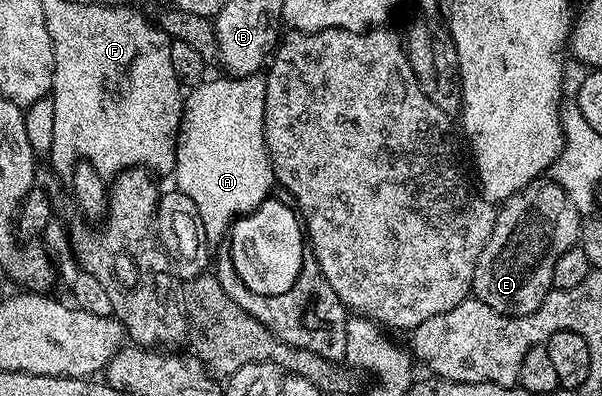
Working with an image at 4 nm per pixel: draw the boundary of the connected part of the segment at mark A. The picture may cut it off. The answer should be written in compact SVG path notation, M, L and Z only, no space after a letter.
M256 74L254 76L233 78L221 77L222 79L206 79L199 85L193 86L185 96L184 115L181 118L180 136L177 138L176 168L178 177L176 179L177 190L190 196L194 205L198 208L199 218L202 219L203 231L209 242L216 243L220 236L227 234L231 224L240 216L251 213L257 209L263 201L269 198L270 189L275 186L272 164L269 159L268 148L265 147L264 119L265 119L265 76Z

